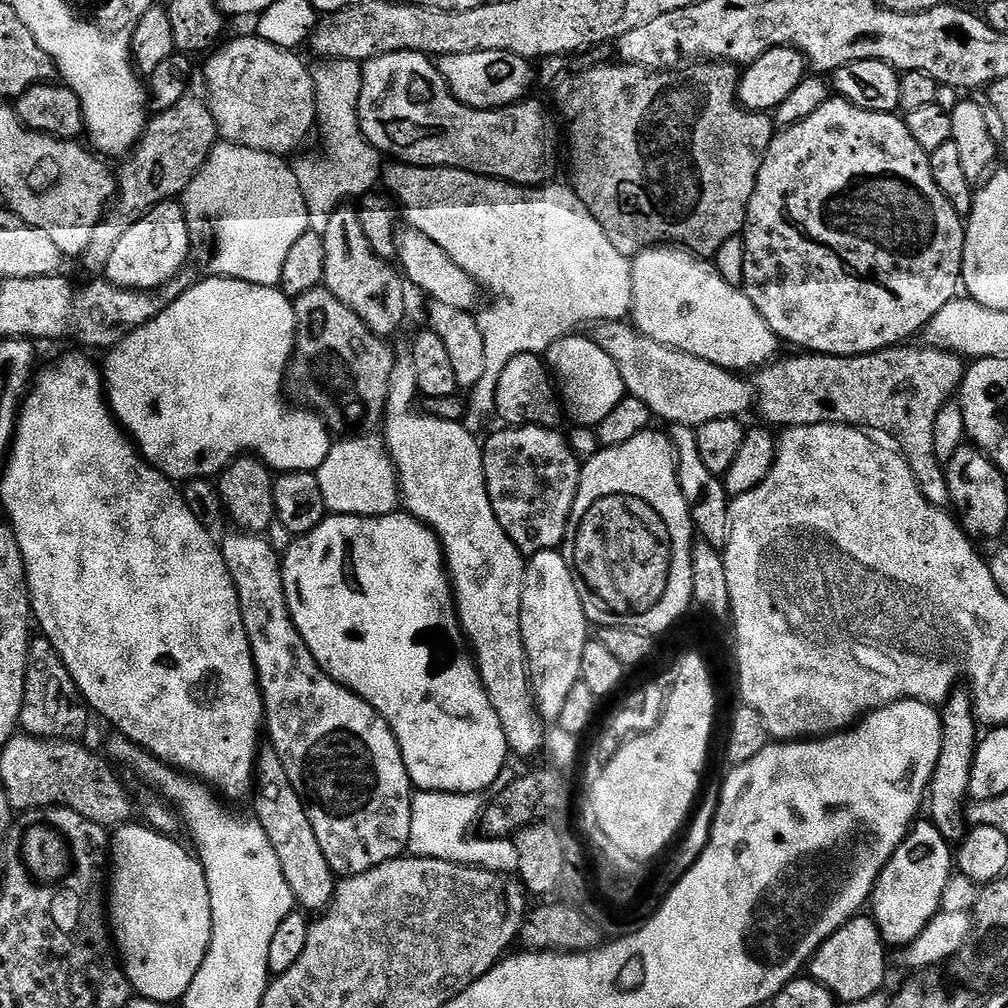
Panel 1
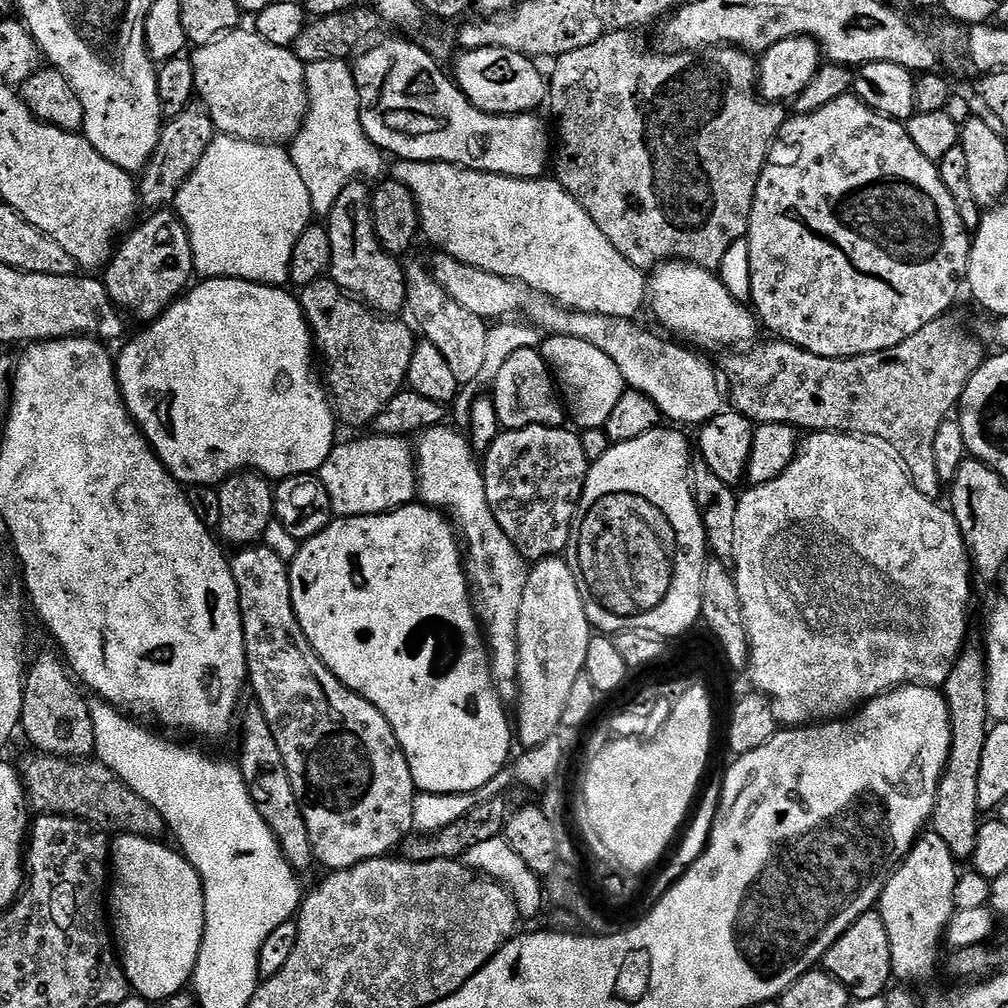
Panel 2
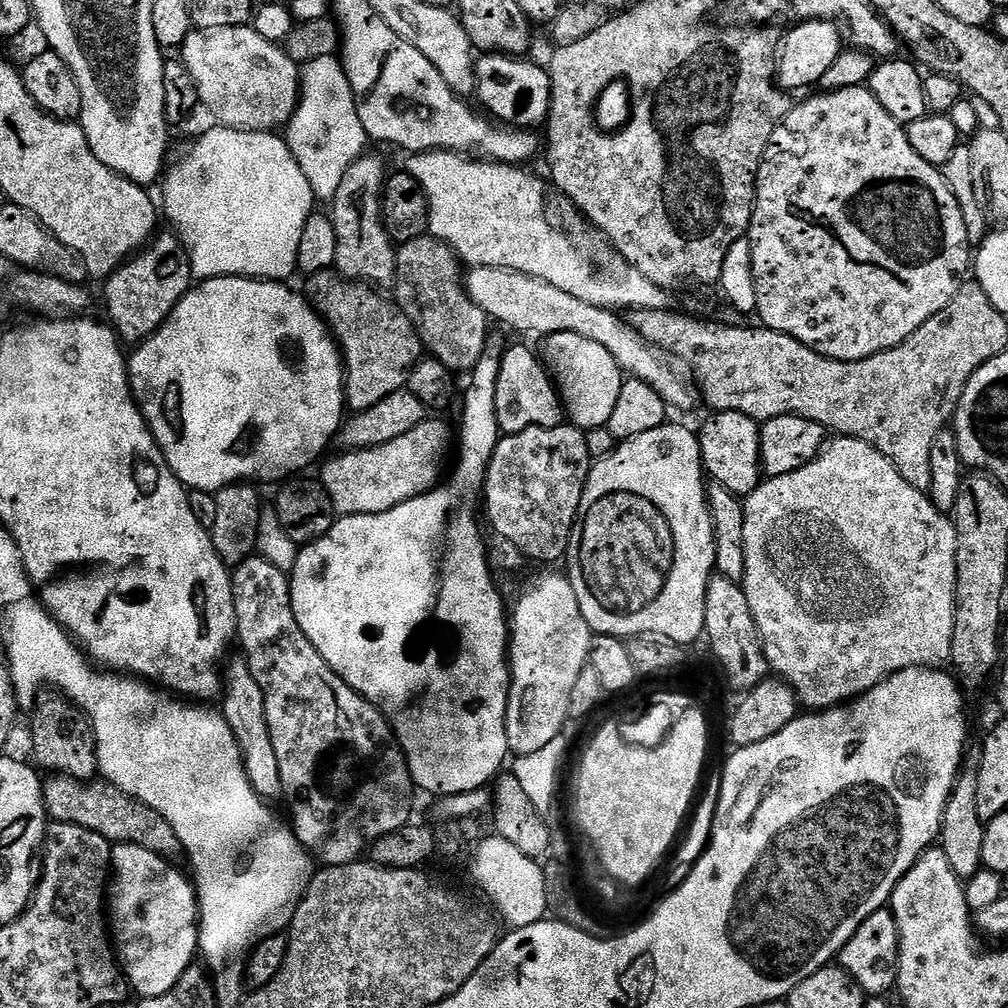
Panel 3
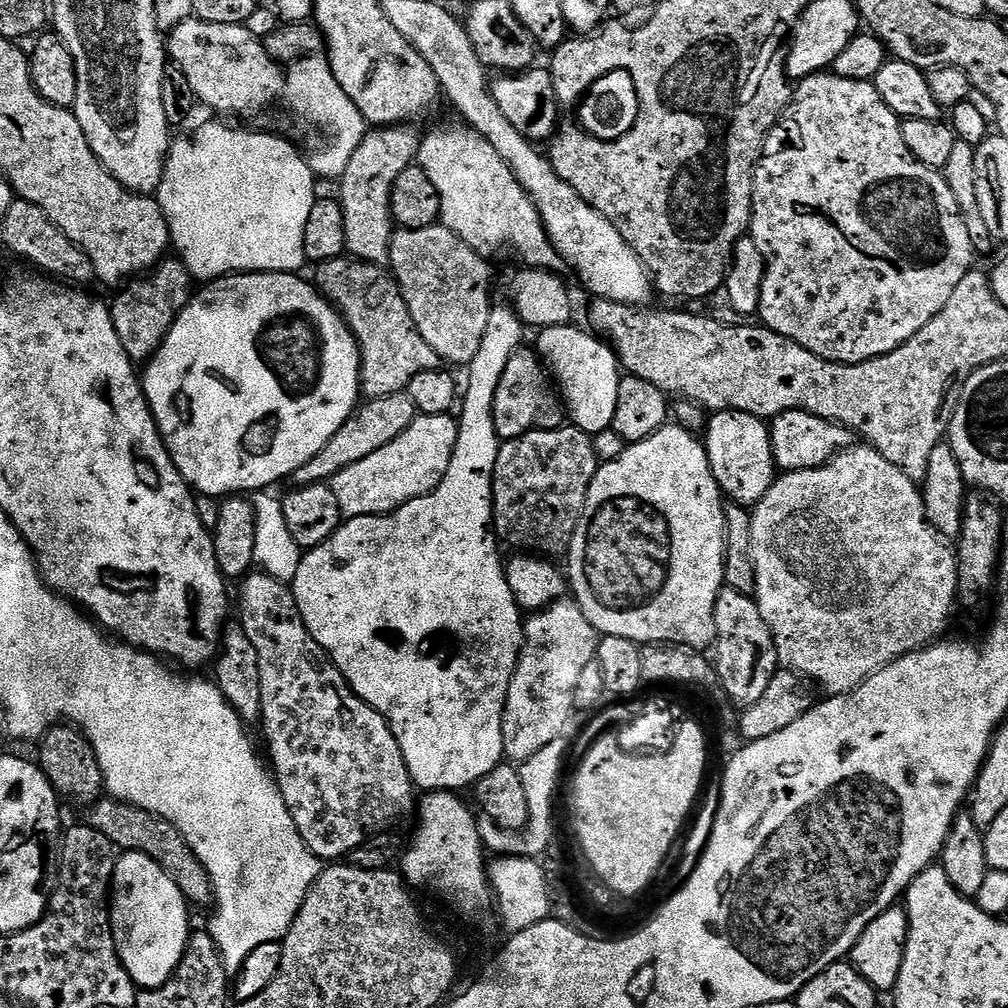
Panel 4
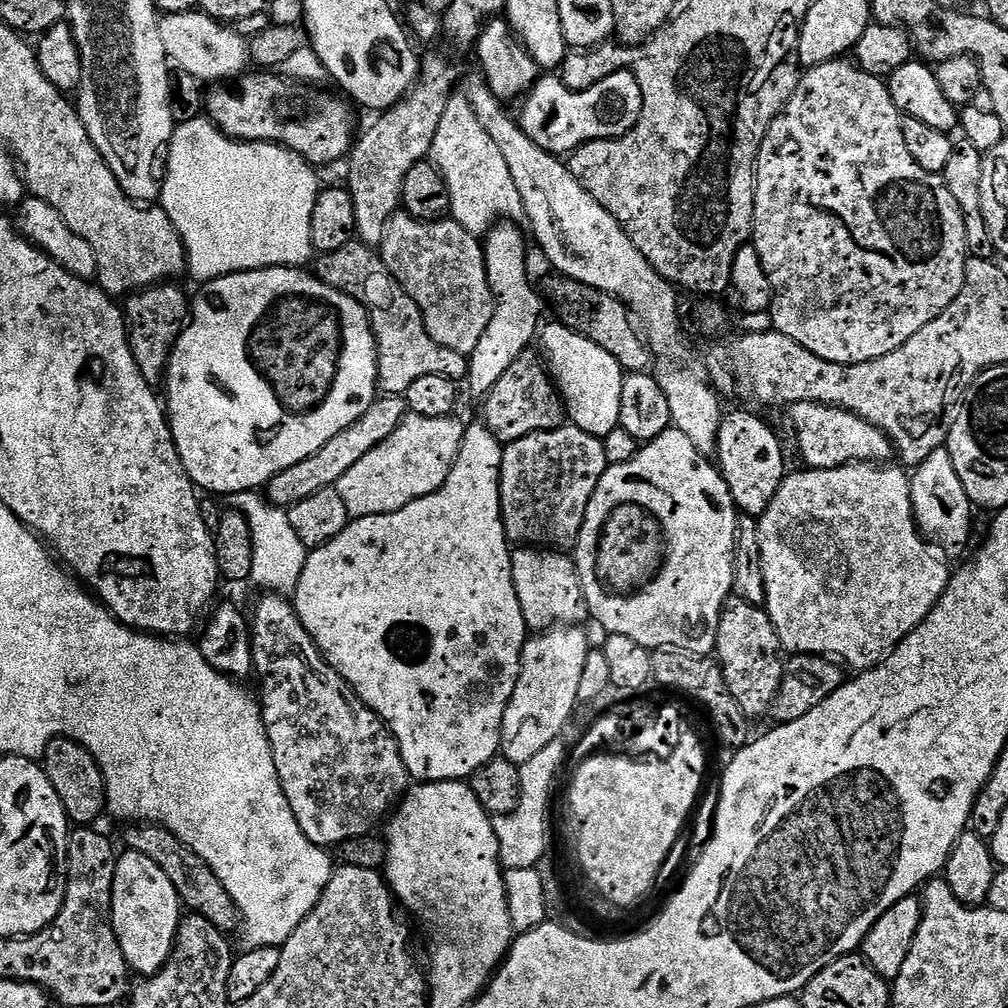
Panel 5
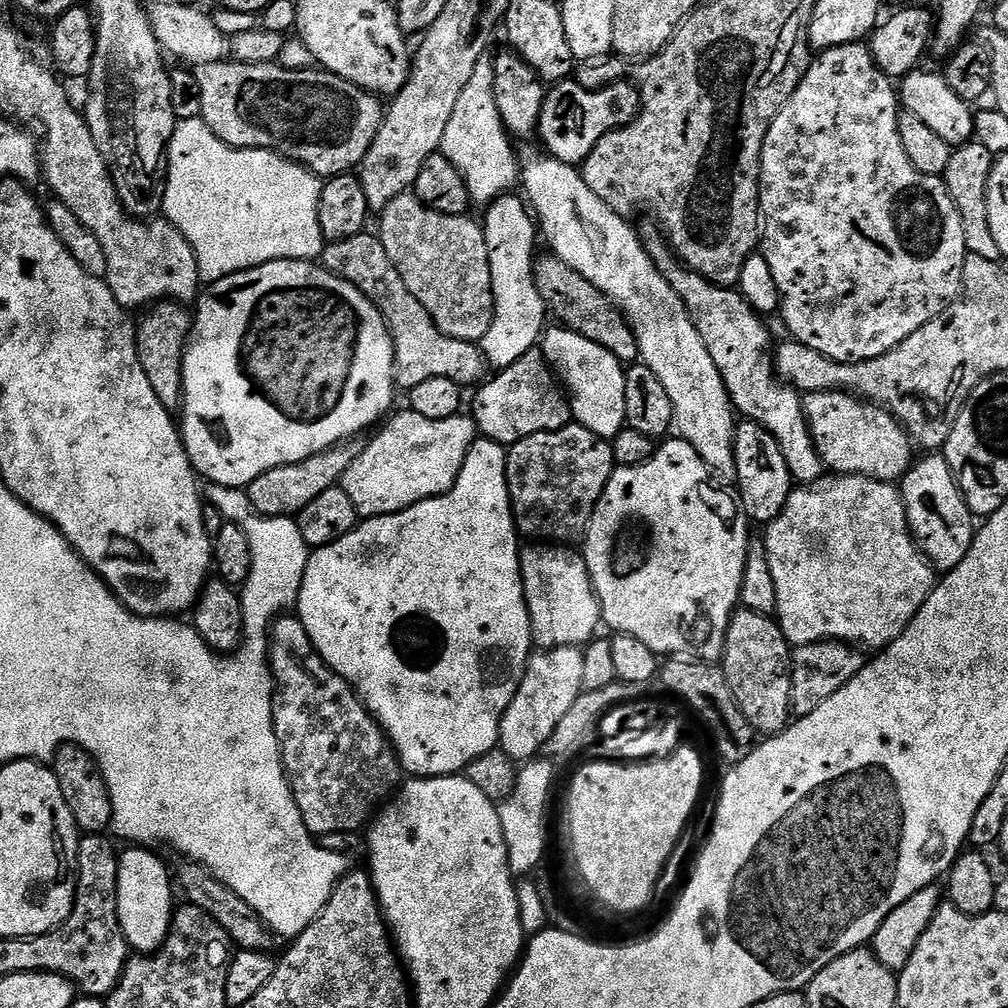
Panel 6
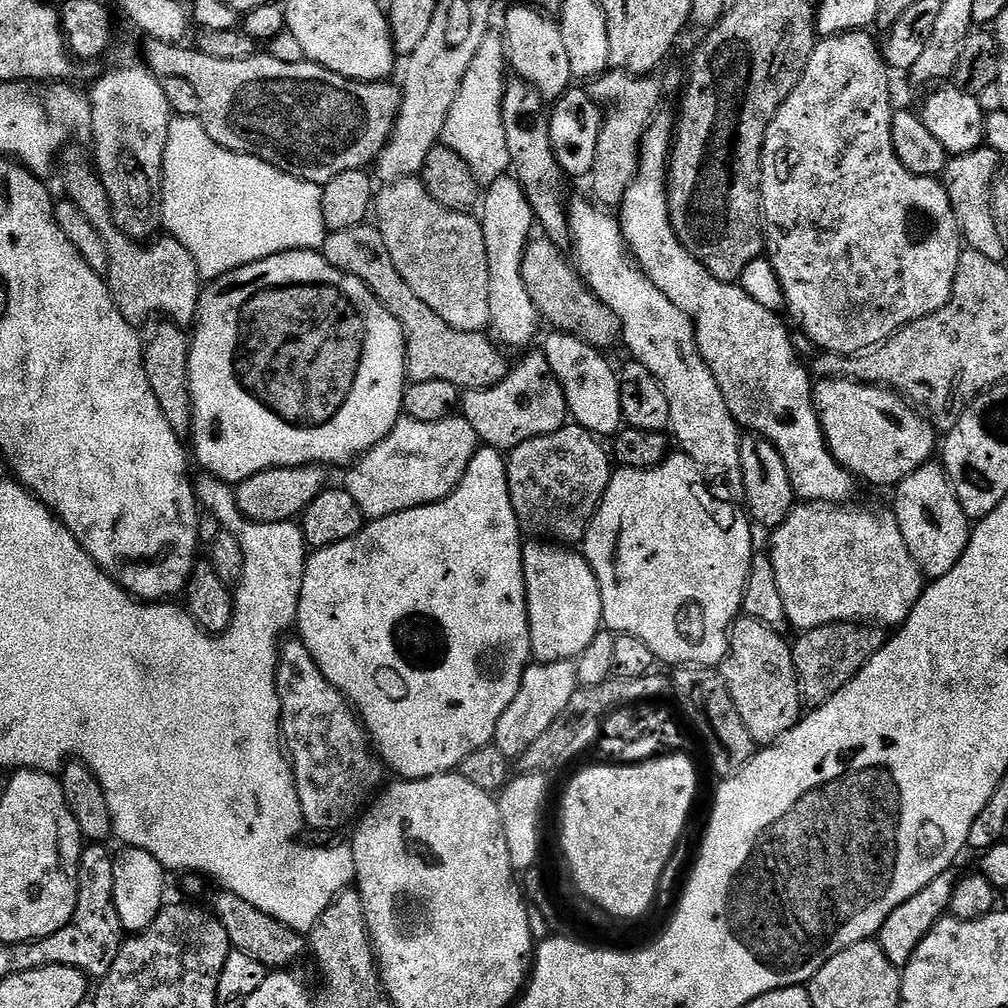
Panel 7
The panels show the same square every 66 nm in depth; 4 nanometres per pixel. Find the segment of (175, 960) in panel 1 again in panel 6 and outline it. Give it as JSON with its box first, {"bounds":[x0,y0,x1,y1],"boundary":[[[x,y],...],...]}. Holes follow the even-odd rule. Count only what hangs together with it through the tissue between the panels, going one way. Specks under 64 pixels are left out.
{"bounds":[116,846,174,954],"boundary":[[[128,846],[128,848],[119,853],[118,856],[118,878],[116,881],[118,882],[118,890],[116,891],[116,901],[118,902],[118,922],[120,923],[120,929],[122,930],[122,934],[124,935],[124,939],[127,940],[129,949],[133,953],[136,954],[151,954],[157,952],[161,946],[164,944],[164,939],[168,936],[168,927],[172,925],[172,914],[174,911],[174,903],[172,904],[172,888],[174,892],[174,880],[170,875],[170,868],[168,872],[168,868],[163,864],[162,861],[159,860],[158,857],[155,856],[155,851],[149,850],[144,846]]]}

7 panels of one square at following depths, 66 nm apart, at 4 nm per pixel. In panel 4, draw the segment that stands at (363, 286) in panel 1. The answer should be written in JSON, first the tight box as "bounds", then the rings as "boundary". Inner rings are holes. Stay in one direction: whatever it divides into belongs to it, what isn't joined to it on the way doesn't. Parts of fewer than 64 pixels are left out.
{"bounds":[338,124,421,268],"boundary":[[[412,124],[389,125],[367,131],[339,179],[338,200],[343,210],[345,251],[361,262],[381,268],[390,263],[394,221],[391,212],[391,192],[398,176],[417,159],[421,133]]]}

